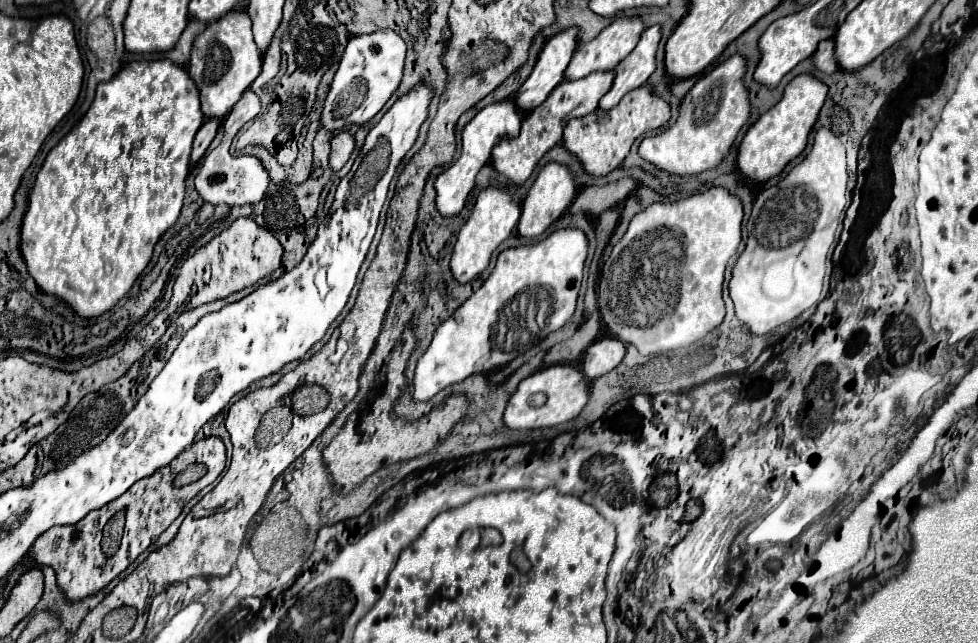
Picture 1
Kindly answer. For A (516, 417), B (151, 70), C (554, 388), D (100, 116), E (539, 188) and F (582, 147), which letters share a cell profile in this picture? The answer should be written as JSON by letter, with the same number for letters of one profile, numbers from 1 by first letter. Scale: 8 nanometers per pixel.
{"A":1,"B":2,"C":1,"D":2,"E":3,"F":4}

